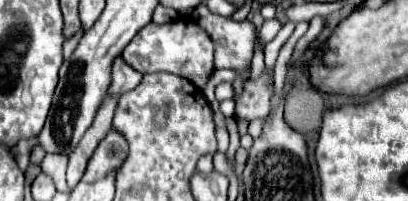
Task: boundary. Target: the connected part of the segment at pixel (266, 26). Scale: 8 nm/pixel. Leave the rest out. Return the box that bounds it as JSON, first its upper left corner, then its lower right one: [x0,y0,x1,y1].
[259,18,281,44]

